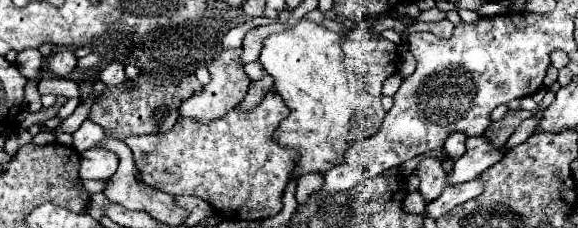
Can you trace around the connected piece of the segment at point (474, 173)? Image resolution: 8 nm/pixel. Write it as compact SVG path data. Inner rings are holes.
M484 135L468 137L466 153L464 153L464 157L456 159L454 171L448 175L448 185L458 185L458 183L466 183L470 179L476 179L488 167L498 163L504 157L504 153L508 153L508 149L504 145L496 147Z

